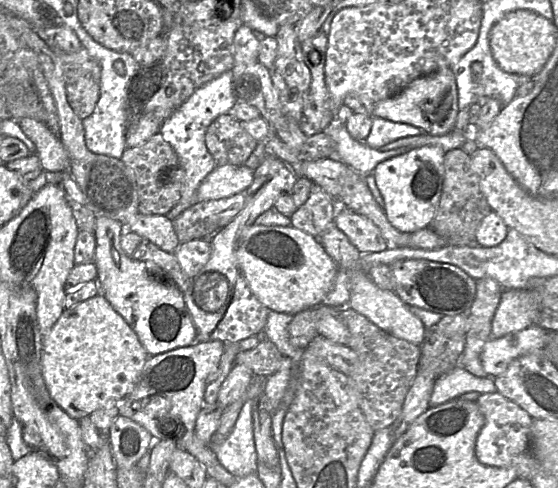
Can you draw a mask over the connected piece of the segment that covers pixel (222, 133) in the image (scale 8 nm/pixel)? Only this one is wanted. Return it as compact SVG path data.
M232 114L217 117L207 128L206 147L217 166L244 165L258 141L242 128Z

